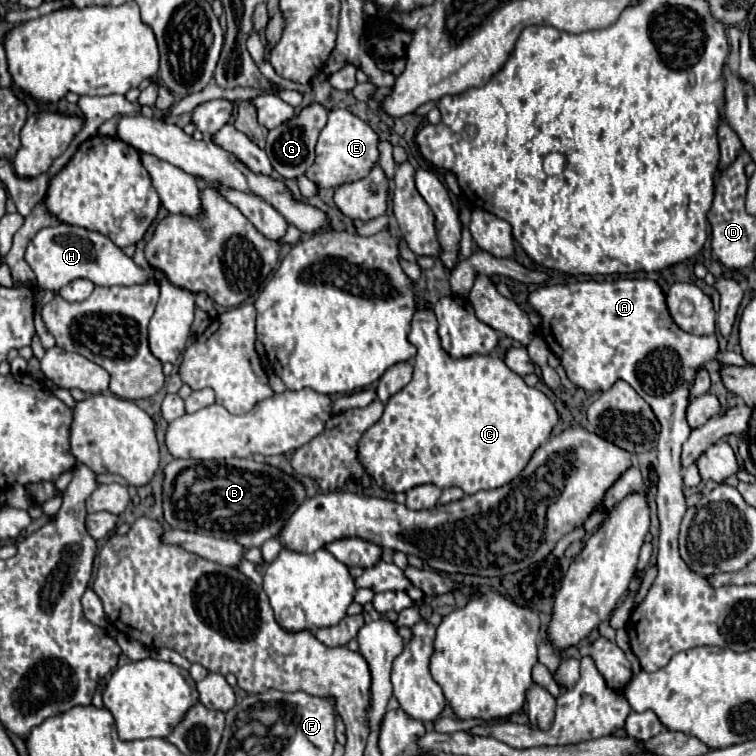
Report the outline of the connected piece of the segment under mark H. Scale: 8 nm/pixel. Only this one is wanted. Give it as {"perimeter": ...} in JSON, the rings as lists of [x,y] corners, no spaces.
{"perimeter":[[[70,224],[42,228],[30,240],[24,258],[34,270],[38,286],[44,290],[60,290],[76,278],[86,278],[96,286],[132,286],[152,280],[152,272],[136,266],[108,236]]]}

